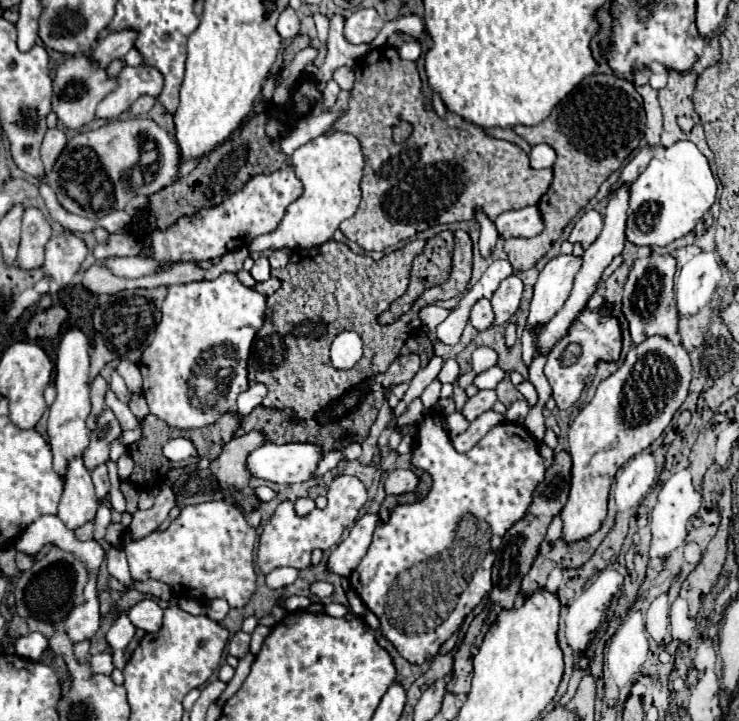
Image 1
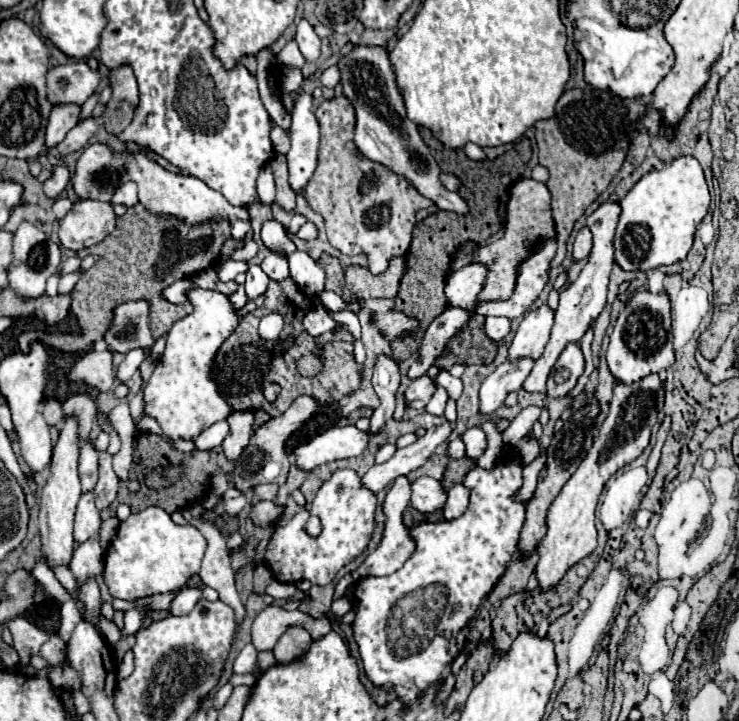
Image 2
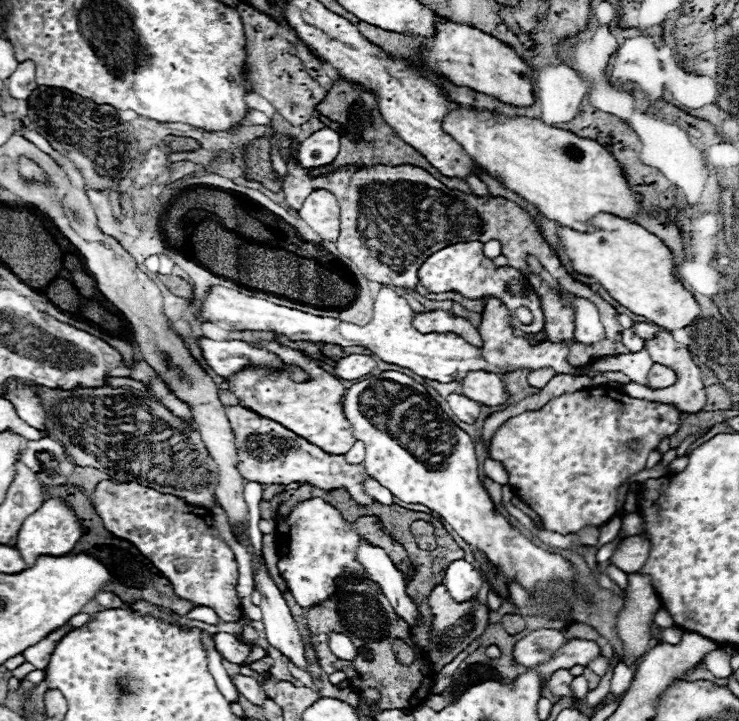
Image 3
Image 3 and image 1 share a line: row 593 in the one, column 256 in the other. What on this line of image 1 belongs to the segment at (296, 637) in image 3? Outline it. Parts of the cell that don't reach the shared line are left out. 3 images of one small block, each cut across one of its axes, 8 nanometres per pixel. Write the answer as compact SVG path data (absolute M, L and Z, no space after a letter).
M260 256L260 258L254 262L254 268L250 270L250 274L252 274L252 278L254 278L256 282L268 280L268 278L270 278L270 262L268 262L268 258L266 258L266 256Z

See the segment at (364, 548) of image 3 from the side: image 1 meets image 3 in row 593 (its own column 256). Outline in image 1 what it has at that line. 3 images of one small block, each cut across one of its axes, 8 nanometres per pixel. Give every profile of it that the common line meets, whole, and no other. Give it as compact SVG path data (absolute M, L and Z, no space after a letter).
M262 382L252 384L246 392L242 392L242 394L238 396L238 414L242 414L242 416L250 414L256 406L262 404L266 392L268 392L268 388L266 388Z

